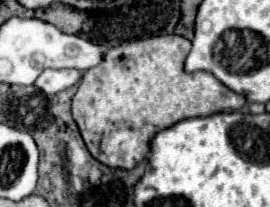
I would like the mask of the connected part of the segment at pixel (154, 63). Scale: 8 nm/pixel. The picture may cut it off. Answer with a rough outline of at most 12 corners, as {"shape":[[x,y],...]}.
{"shape":[[191,41],[111,47],[85,71],[73,119],[119,169],[157,131],[239,111],[243,95],[185,73]]}

